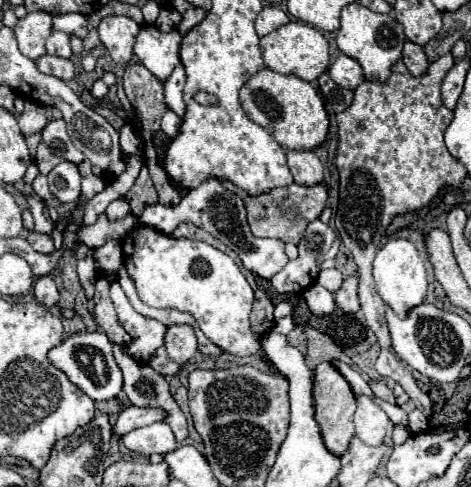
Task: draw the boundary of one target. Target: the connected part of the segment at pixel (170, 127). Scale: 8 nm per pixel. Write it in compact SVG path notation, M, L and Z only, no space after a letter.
M166 111L164 117L162 117L162 131L168 135L168 137L176 137L176 133L180 131L180 117L172 111Z

